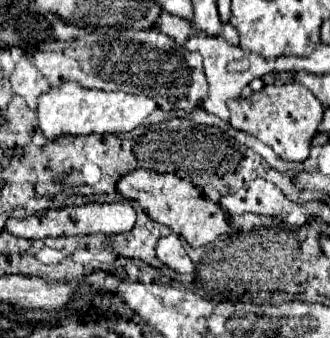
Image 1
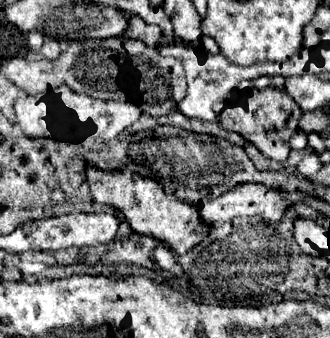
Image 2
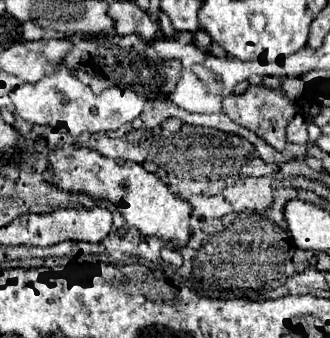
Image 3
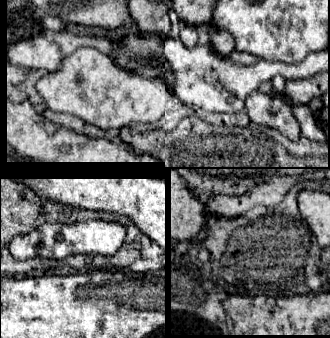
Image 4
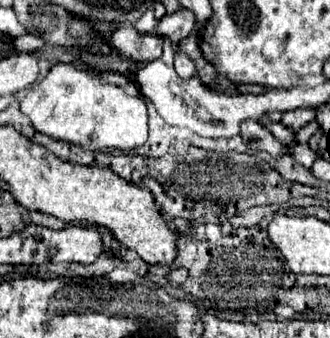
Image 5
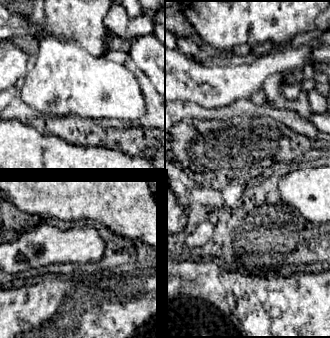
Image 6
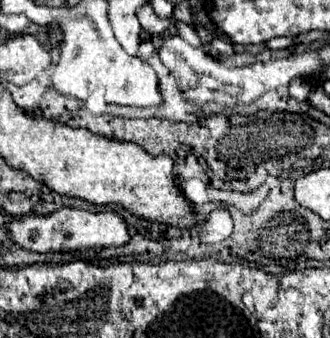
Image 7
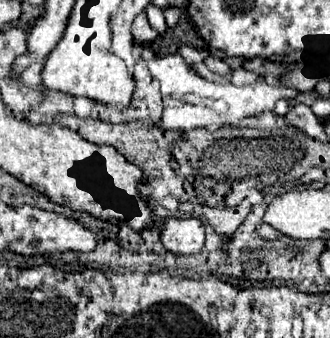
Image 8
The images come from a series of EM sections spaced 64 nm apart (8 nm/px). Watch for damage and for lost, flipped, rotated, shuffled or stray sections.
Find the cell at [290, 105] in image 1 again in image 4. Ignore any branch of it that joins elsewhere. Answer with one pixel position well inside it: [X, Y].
[275, 110]

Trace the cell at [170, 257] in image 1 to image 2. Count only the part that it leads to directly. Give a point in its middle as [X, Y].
[163, 258]

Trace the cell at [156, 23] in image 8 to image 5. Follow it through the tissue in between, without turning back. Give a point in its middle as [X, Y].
[147, 24]

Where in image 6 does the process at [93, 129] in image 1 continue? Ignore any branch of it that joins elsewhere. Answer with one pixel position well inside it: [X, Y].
[67, 81]

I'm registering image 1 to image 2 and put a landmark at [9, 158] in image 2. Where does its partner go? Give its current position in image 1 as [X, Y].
[27, 147]

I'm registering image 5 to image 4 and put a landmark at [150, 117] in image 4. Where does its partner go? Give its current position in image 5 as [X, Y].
[129, 142]

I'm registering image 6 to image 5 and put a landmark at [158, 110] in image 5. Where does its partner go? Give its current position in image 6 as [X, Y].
[154, 82]

